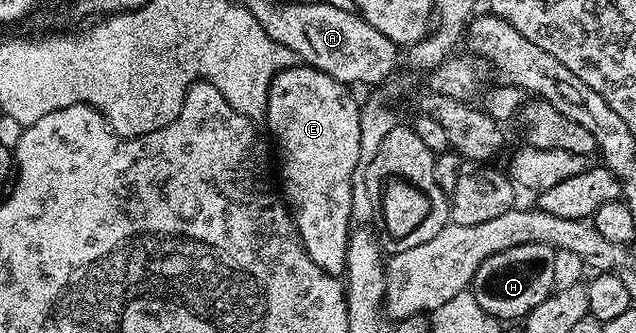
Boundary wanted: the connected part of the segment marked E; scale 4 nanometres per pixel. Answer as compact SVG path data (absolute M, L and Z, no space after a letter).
M306 65L286 67L281 73L275 75L275 80L271 83L271 88L267 94L267 113L265 116L265 124L267 123L272 137L275 138L276 145L279 146L279 171L283 174L281 195L290 210L292 219L295 221L295 227L299 231L299 239L303 242L303 248L307 250L313 263L322 271L338 276L342 276L347 270L347 238L353 226L351 217L353 185L351 182L353 181L353 173L359 164L359 153L361 151L361 117L359 116L361 103L360 100L357 101L351 96L351 91L352 88L348 84L321 73L316 67L308 67Z

